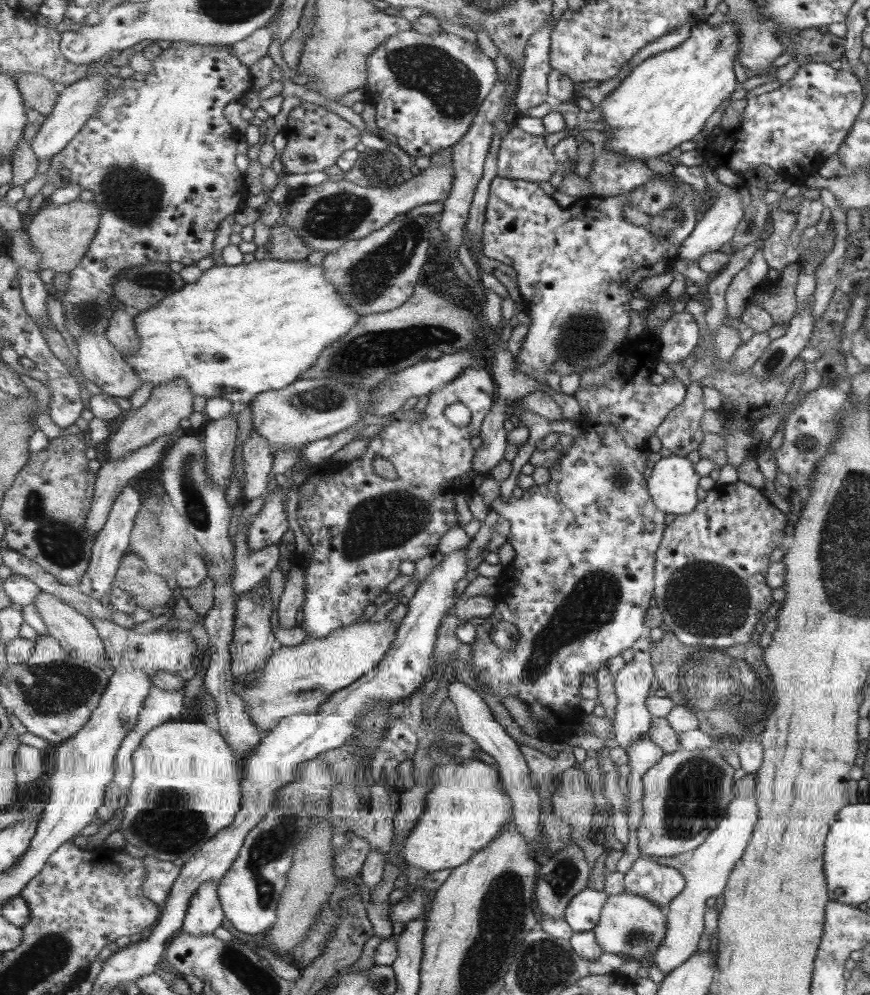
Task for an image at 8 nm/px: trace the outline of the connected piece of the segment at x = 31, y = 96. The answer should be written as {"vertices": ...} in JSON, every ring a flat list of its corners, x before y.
{"vertices":[[33,74,18,77,17,81,28,106,38,110,46,117,55,110,60,95,55,90,55,82,46,76]]}

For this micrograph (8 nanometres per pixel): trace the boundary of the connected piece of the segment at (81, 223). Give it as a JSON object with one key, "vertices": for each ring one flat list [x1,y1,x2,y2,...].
{"vertices":[[75,199,67,204,44,202,42,208,34,215,27,233,32,240,33,248,42,256,40,269,47,275,53,272,71,274,89,252,93,239,97,236,101,221,102,207,93,201]]}

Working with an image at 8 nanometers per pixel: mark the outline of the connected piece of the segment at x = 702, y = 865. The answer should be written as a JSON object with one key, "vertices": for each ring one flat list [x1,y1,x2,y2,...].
{"vertices":[[745,774,736,780,734,799,729,803,728,813,716,823,716,828,699,846,690,851,687,857,682,853,673,857,655,858,661,866,673,867,684,875,684,891,671,898,665,913,668,920,667,932,660,948,653,954,652,965,657,966,664,976,681,966,697,951,697,942,704,930,704,915,707,910,705,901,723,893,733,865,741,860,757,819,756,774]]}

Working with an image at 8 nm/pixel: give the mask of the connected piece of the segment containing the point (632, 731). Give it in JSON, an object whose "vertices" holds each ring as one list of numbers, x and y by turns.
{"vertices":[[645,634,632,646,633,658,631,661,625,662,623,667,617,672,614,678,614,691,617,697,616,711,612,722,612,738,617,742,617,746,626,750,631,746,632,742,646,736,648,731,651,714,645,708,645,698,652,692,649,691,649,686,653,682,653,671,650,663,650,648,652,645,651,639]]}

